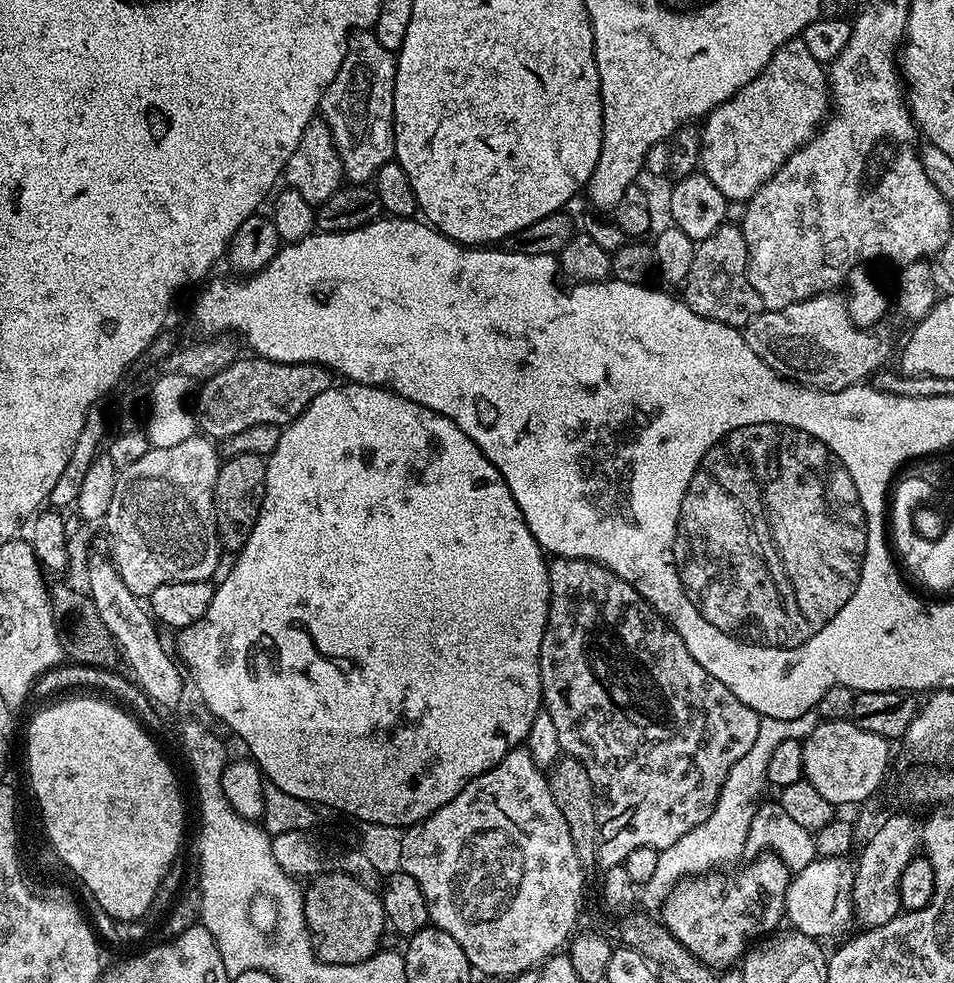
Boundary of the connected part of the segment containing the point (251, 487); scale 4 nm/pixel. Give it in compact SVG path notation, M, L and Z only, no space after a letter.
M243 452L237 456L229 455L221 463L220 473L214 486L214 514L220 543L227 551L229 548L232 554L239 553L254 530L264 501L267 469L265 457L249 452Z

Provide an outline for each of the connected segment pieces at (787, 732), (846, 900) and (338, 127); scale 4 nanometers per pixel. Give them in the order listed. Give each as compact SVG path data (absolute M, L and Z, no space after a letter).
M814 712L799 715L798 718L778 719L761 716L758 724L757 738L737 762L730 768L720 787L719 796L710 816L673 845L659 851L657 867L650 878L642 885L640 902L648 908L659 909L669 890L685 876L697 876L713 871L716 866L726 862L734 862L743 857L749 825L754 811L761 801L764 788L768 786L766 769L774 748L785 740L803 741L817 729L820 719Z
M820 856L810 861L804 869L797 871L789 879L788 893L784 896L784 915L787 923L802 934L823 938L832 936L852 915L852 873L854 864L851 859L844 856Z
M375 31L351 33L342 66L320 99L319 115L330 126L344 175L353 185L371 181L377 170L393 163L396 154L395 81L396 56L378 42Z

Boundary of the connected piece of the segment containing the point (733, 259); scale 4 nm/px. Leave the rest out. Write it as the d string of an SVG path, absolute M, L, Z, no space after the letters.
M725 223L710 234L710 238L699 241L696 245L694 262L690 274L682 285L682 299L694 314L707 320L722 322L731 328L743 329L744 325L764 308L758 290L748 281L748 247L744 229L739 224Z

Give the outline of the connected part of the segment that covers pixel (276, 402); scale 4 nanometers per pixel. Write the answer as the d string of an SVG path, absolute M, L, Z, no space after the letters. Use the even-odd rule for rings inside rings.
M259 358L251 359L235 359L221 373L214 374L209 380L203 381L195 393L195 422L199 431L213 441L227 442L231 436L240 436L243 432L249 432L251 428L263 424L287 426L308 409L310 402L314 402L318 394L322 394L330 386L329 369L322 368L318 364L279 364Z

